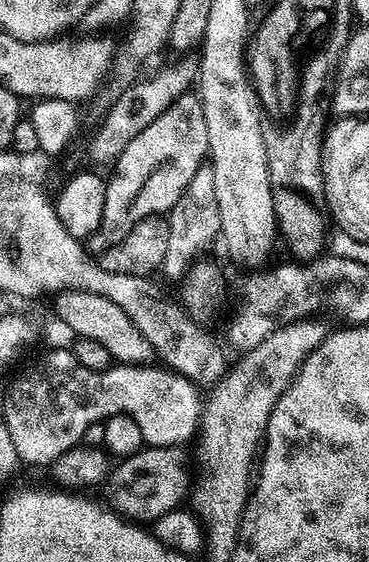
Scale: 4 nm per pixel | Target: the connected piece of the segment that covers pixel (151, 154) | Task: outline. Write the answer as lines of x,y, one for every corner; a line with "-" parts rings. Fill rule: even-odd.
194,92
182,94
160,116
156,116
156,120
152,120
152,124
148,124
148,128
140,132
140,136
134,137
128,148
124,148
124,152
120,152
120,156
114,159
112,163
114,175
109,175
106,183
104,217
100,219
98,231
91,238
85,239
87,251
91,255
101,256
108,248
120,244
120,240
124,240
124,236
128,236
128,232
132,232
132,228
140,224
140,220
166,216
176,204
176,200
179,200
181,194
188,188
197,170
207,161
209,153
208,124
204,124
202,100

